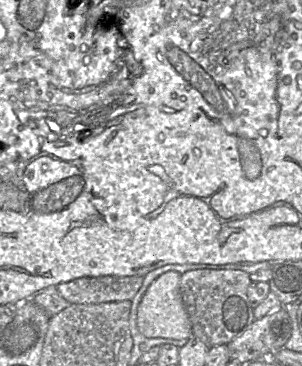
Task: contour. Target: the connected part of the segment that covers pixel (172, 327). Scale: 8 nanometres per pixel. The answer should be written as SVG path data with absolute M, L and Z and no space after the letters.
M168 271L150 284L139 304L136 318L137 328L145 337L189 340L193 336L191 321L180 292L180 279L179 272Z

